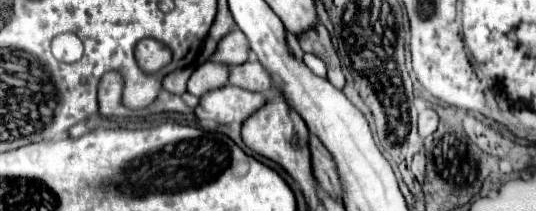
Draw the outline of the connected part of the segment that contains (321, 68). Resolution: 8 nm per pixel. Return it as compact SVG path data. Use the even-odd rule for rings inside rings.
M306 53L306 65L310 67L310 71L312 71L314 75L318 75L318 77L326 77L326 65L324 65L318 57Z

